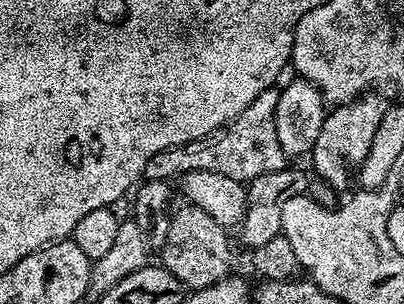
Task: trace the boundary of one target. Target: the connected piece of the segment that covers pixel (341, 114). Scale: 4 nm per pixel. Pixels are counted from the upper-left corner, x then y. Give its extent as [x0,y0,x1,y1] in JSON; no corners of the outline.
[308,90,388,188]

